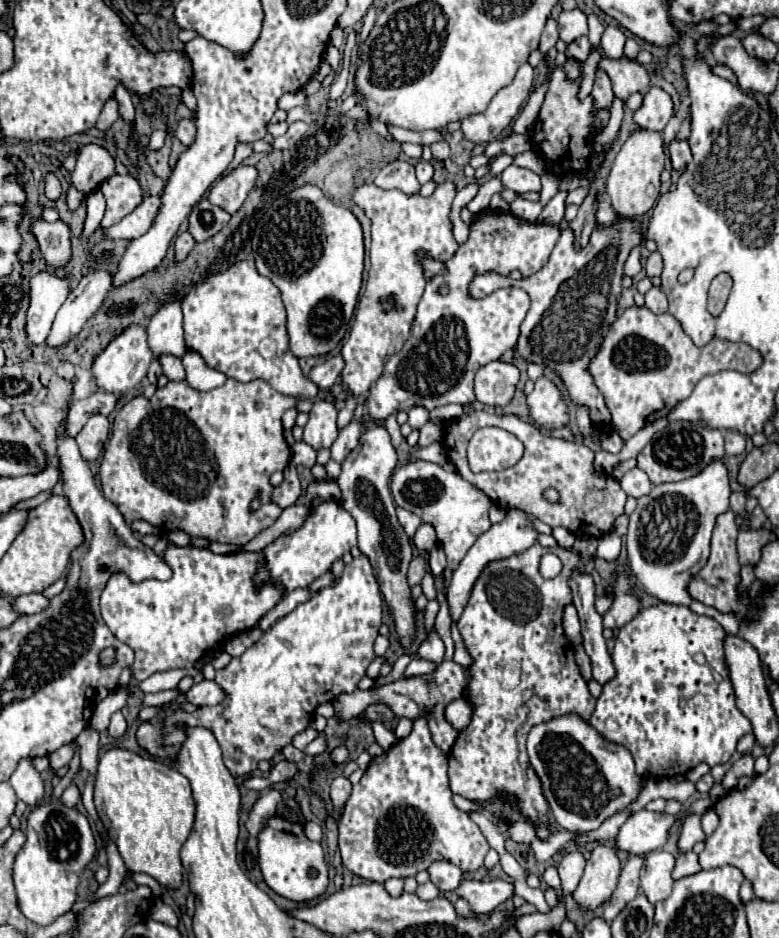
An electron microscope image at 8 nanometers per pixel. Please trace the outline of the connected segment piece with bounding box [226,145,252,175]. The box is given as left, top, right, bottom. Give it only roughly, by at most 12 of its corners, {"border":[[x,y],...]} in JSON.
{"border":[[250,145],[236,149],[234,161],[228,165],[226,175],[232,173],[252,153]]}

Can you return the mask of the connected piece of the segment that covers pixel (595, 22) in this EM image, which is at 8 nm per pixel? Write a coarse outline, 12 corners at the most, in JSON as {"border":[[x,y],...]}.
{"border":[[595,14],[588,15],[589,41],[594,47],[600,45],[605,29]]}

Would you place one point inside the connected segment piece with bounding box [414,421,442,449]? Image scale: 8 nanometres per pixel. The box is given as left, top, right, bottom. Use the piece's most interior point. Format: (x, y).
(430, 432)

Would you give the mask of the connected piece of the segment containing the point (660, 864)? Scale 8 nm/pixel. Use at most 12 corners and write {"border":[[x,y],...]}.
{"border":[[652,851],[640,869],[640,891],[652,905],[672,891],[674,855]]}

